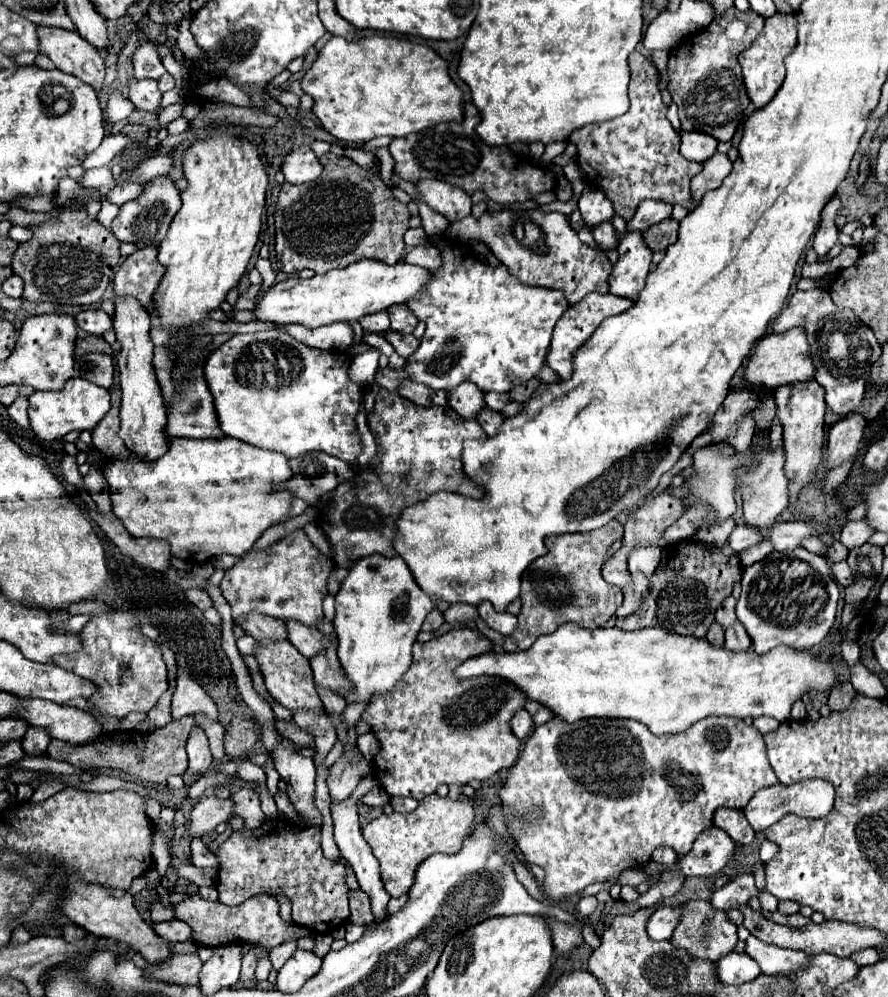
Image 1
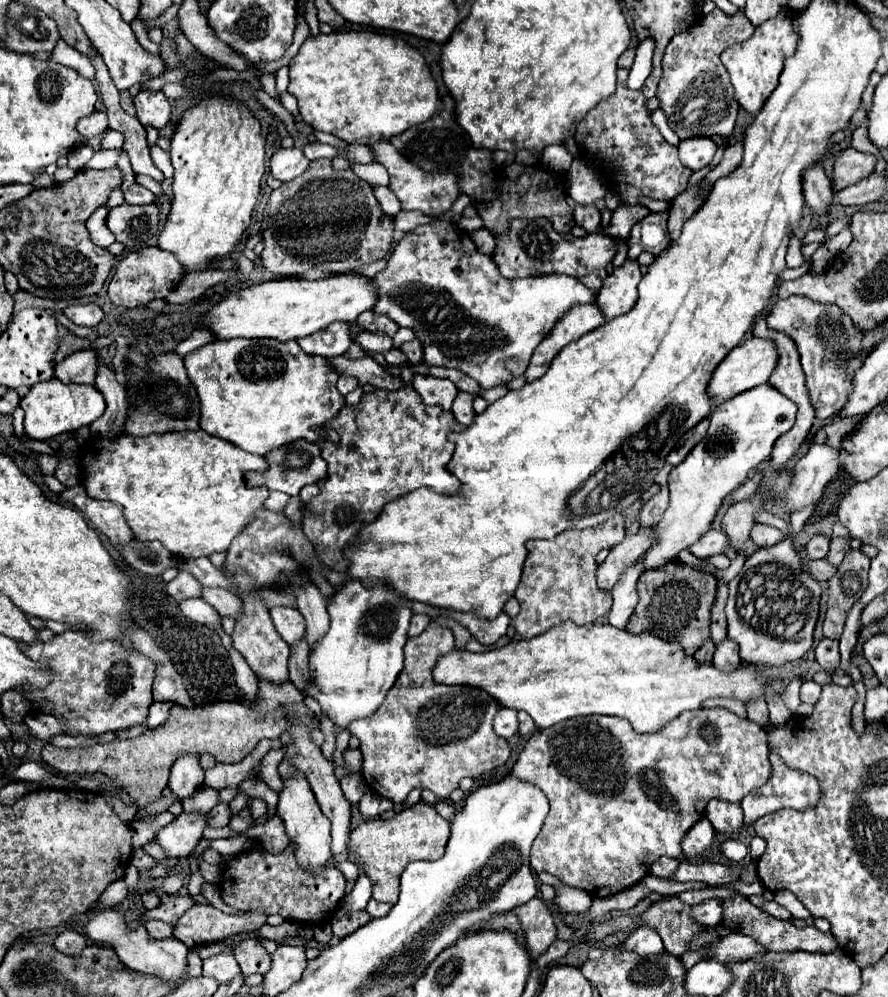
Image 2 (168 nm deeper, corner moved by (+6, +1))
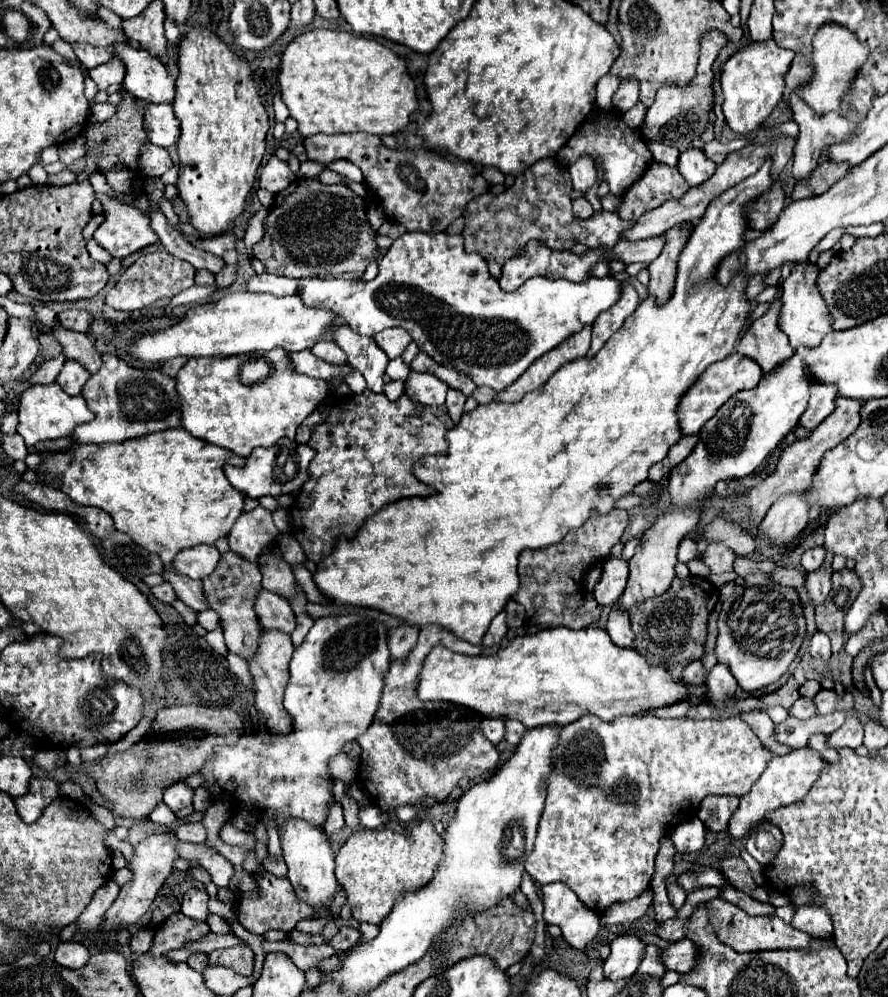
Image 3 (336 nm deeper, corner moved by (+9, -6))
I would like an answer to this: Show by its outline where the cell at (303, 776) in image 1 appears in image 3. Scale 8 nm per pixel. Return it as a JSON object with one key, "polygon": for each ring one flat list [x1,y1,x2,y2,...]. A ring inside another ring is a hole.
{"polygon":[[290,819,290,823,286,823,286,831,280,837,280,843,284,861,288,865,288,879,296,891,298,901,304,901,314,909,312,919,326,917,338,891,338,881,334,877,334,853,326,833,318,827,310,827,310,823,302,823,300,819]]}

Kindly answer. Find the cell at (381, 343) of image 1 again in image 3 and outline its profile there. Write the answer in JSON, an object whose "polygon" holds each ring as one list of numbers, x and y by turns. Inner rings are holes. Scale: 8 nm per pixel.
{"polygon":[[398,357,398,359,392,359,390,363,388,363,388,367,386,367,386,375,390,377,390,379,406,379,406,375,410,373,410,367,402,361,402,357]]}

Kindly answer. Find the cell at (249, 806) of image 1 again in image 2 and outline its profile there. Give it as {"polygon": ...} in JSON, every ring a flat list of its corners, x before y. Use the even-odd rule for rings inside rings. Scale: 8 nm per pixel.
{"polygon":[[221,802,221,804,217,804,217,806,209,812,209,826,213,826,213,828,225,828,231,818,233,818,233,812,231,812,229,804]]}

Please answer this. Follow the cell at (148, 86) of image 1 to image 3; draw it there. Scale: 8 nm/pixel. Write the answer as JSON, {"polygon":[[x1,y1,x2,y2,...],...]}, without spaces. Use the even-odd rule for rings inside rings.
{"polygon":[[148,105,144,115,144,127,150,143,158,147,172,147,180,137,180,123,174,117,172,105]]}

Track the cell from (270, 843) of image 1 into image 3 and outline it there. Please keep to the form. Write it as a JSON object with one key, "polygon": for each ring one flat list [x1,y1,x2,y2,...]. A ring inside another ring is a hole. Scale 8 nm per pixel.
{"polygon":[[266,873,262,879,258,879,258,893,254,895,242,895,238,899,238,909,240,909,240,925,244,925,250,933,262,935,264,931,276,929,276,931,292,931,298,921,308,919,312,915,312,909,306,907,306,903,298,903,294,889,290,887,290,881,286,877,274,877]]}

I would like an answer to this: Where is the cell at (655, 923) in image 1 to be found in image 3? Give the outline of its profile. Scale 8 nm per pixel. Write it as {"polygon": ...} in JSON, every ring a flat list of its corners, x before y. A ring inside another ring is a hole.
{"polygon":[[620,935,612,943,612,953,604,961,604,977,610,981,628,979,638,969,642,955,644,955,644,943,638,937,632,935]]}

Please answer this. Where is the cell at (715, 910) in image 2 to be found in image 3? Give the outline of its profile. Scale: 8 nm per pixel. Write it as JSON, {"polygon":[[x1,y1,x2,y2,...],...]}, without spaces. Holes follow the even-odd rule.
{"polygon":[[668,919,662,925,658,925,656,935,664,941,680,941,684,939,684,929,686,929,684,919]]}

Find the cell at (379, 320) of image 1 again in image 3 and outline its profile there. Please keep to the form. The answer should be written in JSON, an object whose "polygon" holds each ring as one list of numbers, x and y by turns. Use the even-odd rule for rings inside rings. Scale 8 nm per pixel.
{"polygon":[[392,327,392,329,384,329,378,335,374,335,374,341,386,351,386,355,390,359,396,359,412,343,412,337,410,337,410,333,406,329]]}

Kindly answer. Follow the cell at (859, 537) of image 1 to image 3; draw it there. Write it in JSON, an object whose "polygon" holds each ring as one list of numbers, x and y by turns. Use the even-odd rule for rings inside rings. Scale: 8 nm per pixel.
{"polygon":[[824,567,806,575,806,589,814,607,826,601,830,593,830,575,832,575,832,569,824,569]]}

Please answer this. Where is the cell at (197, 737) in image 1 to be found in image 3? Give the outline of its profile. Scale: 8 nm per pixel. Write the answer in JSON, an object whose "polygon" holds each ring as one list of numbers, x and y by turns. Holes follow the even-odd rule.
{"polygon":[[174,783,164,791,164,803,176,813,192,805,192,795,194,791,190,787,186,787,184,783]]}

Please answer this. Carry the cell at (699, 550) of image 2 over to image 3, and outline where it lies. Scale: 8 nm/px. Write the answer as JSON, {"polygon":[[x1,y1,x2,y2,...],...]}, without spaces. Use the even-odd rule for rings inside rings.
{"polygon":[[686,537,686,541,682,541,680,547,678,547,678,561,688,563,696,557,696,553,698,553,696,551,696,541,692,537]]}

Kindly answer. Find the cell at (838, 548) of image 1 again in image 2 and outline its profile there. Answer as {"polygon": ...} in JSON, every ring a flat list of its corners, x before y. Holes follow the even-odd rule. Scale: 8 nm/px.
{"polygon":[[813,536,805,546,805,558,825,558,829,554,829,538,827,536]]}

